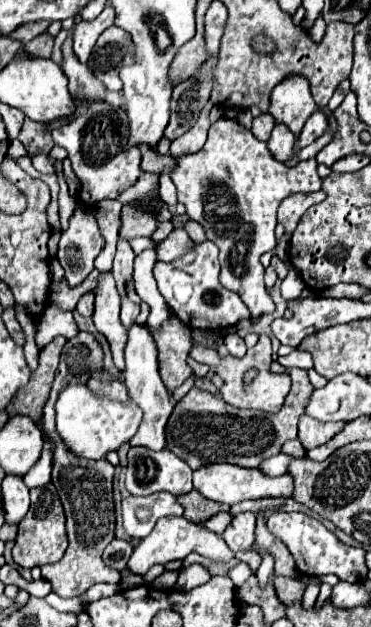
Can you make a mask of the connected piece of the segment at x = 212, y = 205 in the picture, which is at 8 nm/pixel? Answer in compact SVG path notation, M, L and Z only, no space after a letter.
M221 118L209 128L209 138L197 154L183 156L177 162L177 168L171 174L171 180L177 188L177 198L187 206L187 214L191 220L199 222L205 232L207 240L215 242L219 248L219 262L221 262L221 284L241 296L245 306L249 308L251 316L263 316L275 310L271 296L263 284L263 264L259 258L275 248L275 226L277 226L277 208L289 194L309 194L321 190L321 178L317 174L317 160L299 162L295 168L287 168L283 162L277 162L265 142L259 142L249 130L241 128L235 120Z

